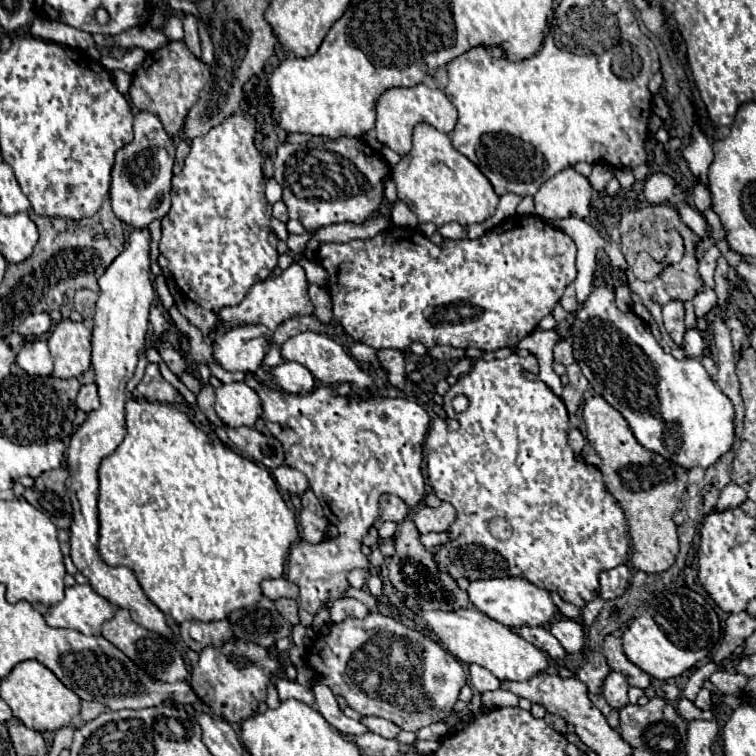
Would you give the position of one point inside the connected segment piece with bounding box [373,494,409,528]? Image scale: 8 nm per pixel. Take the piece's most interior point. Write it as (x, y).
(391, 508)

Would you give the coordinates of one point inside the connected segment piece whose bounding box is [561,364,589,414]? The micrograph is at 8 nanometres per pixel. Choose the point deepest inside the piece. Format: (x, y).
(573, 392)

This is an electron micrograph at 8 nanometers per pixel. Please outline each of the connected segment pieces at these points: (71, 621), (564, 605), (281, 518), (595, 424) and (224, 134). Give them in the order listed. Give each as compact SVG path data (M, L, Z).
M89 584L65 588L65 598L47 608L45 620L51 628L73 628L87 636L99 636L101 624L111 620L115 606L101 598Z
M551 592L551 597L554 604L557 606L557 608L559 608L560 613L562 613L564 617L575 619L580 615L580 611L577 607L562 600L562 598L556 592Z
M129 398L127 406L127 434L121 446L107 456L99 466L99 554L109 566L127 566L135 572L141 588L145 590L145 596L169 618L173 618L177 624L187 620L201 620L201 622L213 622L213 620L225 620L233 610L245 608L261 600L261 582L265 578L281 578L285 570L285 560L289 554L291 544L299 538L297 532L297 520L293 510L287 508L287 504L279 490L275 480L271 478L267 468L257 466L253 460L243 458L229 446L225 446L217 436L209 436L205 430L197 428L191 418L173 408L171 404L161 402L147 402L147 400L135 400Z
M599 394L585 400L583 419L586 438L601 458L599 470L603 474L603 482L625 512L631 536L633 566L647 574L661 574L669 570L679 554L677 524L673 522L673 514L687 492L687 470L671 460L665 462L663 456L643 448L635 440L627 420Z
M233 114L233 116L229 116L225 122L217 124L215 128L211 128L205 136L191 140L191 152L189 152L189 156L185 158L185 166L183 166L181 174L173 178L171 210L169 210L169 214L161 220L163 236L161 236L161 242L159 242L159 250L161 250L161 254L167 258L169 270L173 272L173 278L175 278L177 286L181 288L181 292L183 292L189 300L193 300L195 304L199 304L199 306L205 308L205 310L217 312L217 310L223 308L223 306L235 306L235 304L239 304L239 302L247 296L249 288L251 288L255 282L267 280L267 278L271 276L271 272L275 270L275 266L277 266L277 258L279 258L279 254L277 254L277 236L273 234L273 228L271 228L271 218L273 218L273 216L271 216L271 204L269 204L267 198L265 198L267 178L265 178L265 174L263 174L263 156L261 156L261 152L259 152L257 146L255 146L255 134L257 134L257 128L255 128L255 122L253 122L253 120L249 120L249 118L241 116L241 114Z

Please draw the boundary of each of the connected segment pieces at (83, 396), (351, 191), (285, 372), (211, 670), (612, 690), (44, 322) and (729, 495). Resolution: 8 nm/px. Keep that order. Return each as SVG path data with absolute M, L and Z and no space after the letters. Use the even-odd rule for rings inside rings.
M87 384L87 386L81 386L79 394L77 394L77 400L75 400L77 408L83 410L83 412L91 412L95 408L99 408L99 396L97 396L97 386L95 384Z
M339 138L327 144L281 144L275 154L273 178L283 188L289 218L299 220L305 230L317 230L337 222L363 222L381 204L383 178L389 166L369 144L359 138Z
M283 362L271 370L273 384L289 394L307 394L315 386L315 378L297 362Z
M229 640L223 646L205 648L201 652L199 662L191 672L191 688L213 710L213 714L221 716L227 722L241 722L253 716L259 702L265 700L267 684L271 680L271 674L279 668L279 662L275 656L271 656L257 644ZM223 646L231 646L231 650Z
M611 672L603 684L603 696L607 700L609 706L613 708L623 708L629 704L629 698L627 698L627 690L629 690L629 682L623 674L619 672Z
M33 314L33 316L25 318L25 320L19 324L17 332L19 332L23 338L31 338L31 336L41 336L41 334L49 332L49 328L51 328L51 318L49 318L49 314Z
M727 484L727 486L721 490L721 498L719 498L717 510L719 510L719 512L731 510L731 508L735 508L735 506L741 506L745 500L747 500L745 488L741 488L741 486L737 486L737 484Z

